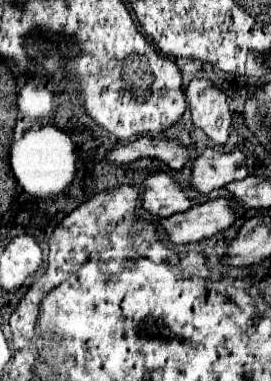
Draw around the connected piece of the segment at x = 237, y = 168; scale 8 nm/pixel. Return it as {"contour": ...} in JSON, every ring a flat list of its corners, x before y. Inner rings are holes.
{"contour":[[209,147,193,163,191,185,201,193,209,193,227,183,241,181,249,175,245,161,247,155,241,147,235,147,229,153,219,153,215,147]]}

